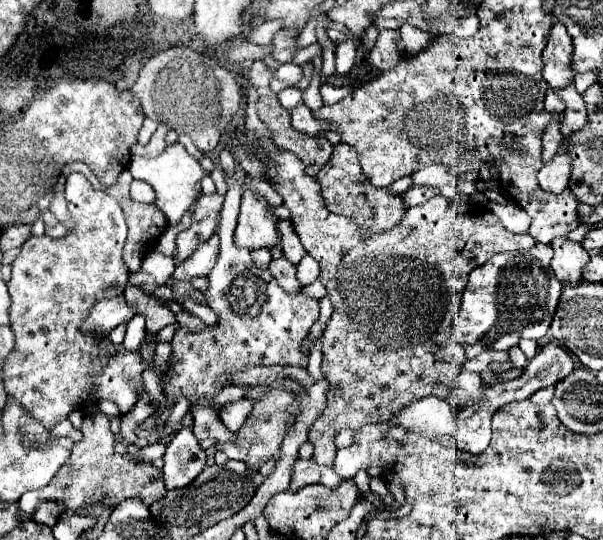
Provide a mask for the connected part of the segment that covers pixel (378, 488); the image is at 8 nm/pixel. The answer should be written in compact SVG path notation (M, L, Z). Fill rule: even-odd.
M370 478L370 488L372 488L374 494L378 494L382 498L382 502L386 502L386 504L394 502L394 498L388 494L388 488L386 488L382 478Z

